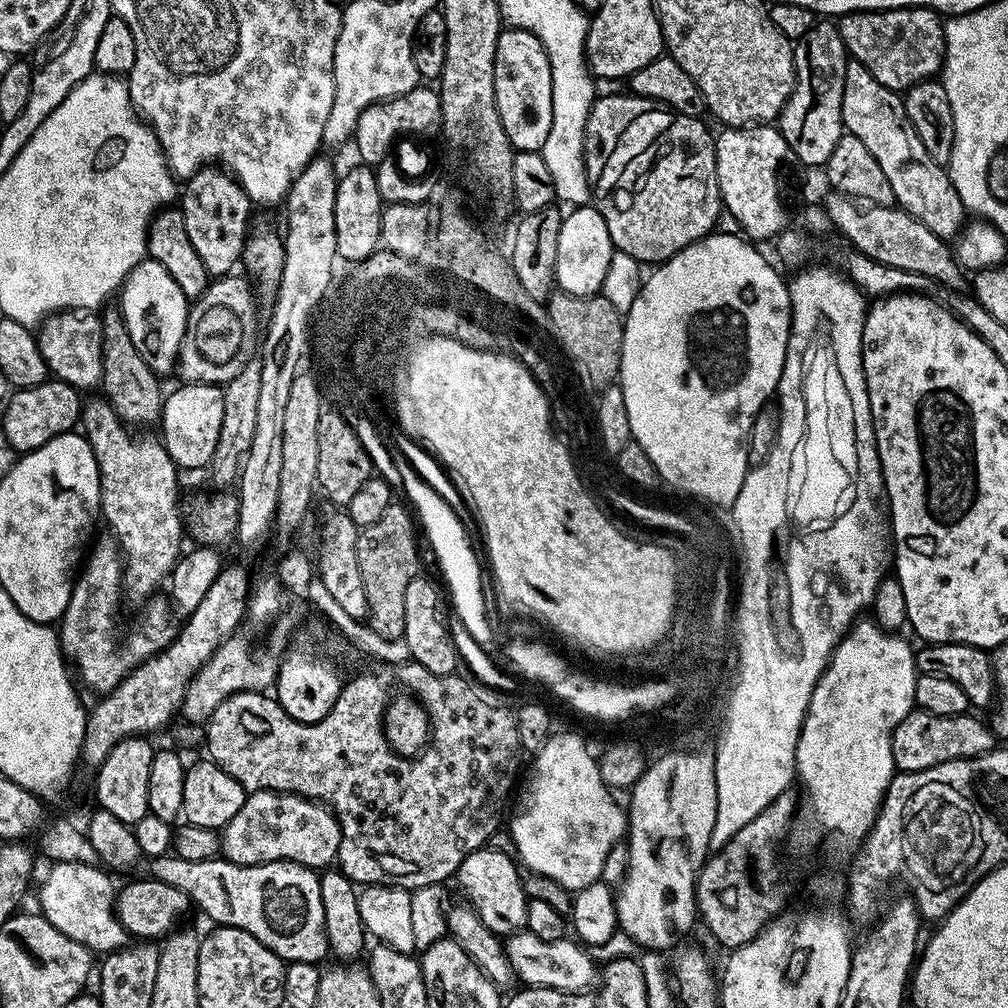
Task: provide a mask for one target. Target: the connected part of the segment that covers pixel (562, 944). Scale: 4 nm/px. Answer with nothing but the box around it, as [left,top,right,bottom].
[503,930,598,992]

